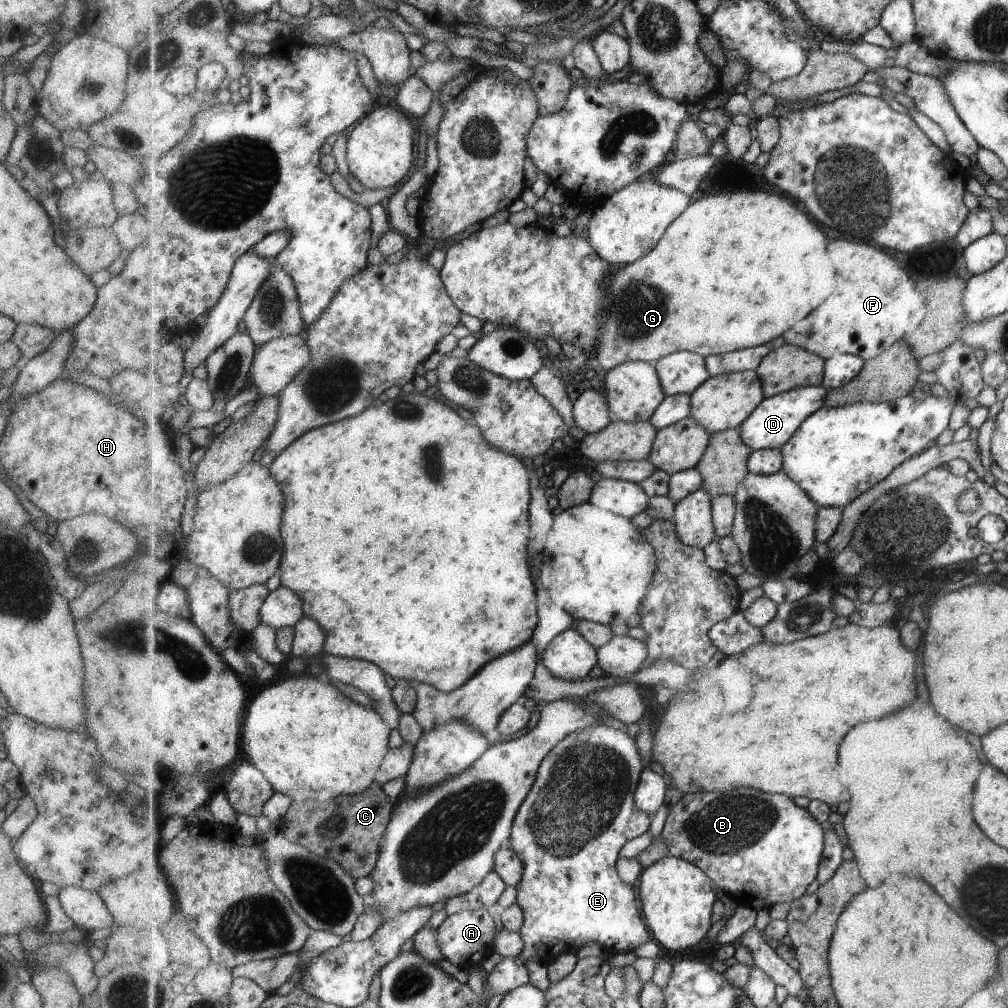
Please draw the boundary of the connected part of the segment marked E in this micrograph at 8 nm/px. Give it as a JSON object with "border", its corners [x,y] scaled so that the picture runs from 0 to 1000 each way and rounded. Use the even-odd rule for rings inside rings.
{"border":[[[598,718],[585,720],[562,730],[537,757],[530,781],[527,783],[526,789],[523,790],[518,801],[515,803],[514,809],[511,811],[506,829],[508,840],[514,845],[520,857],[520,868],[513,879],[514,896],[520,903],[521,908],[520,918],[516,923],[521,936],[517,948],[520,953],[525,952],[525,950],[533,950],[532,952],[543,957],[549,954],[556,946],[563,944],[571,946],[576,938],[586,937],[586,935],[592,935],[601,945],[622,944],[622,942],[629,943],[636,937],[640,937],[646,931],[646,928],[648,928],[643,921],[639,907],[636,907],[636,903],[632,899],[630,881],[628,881],[628,878],[619,876],[612,862],[613,851],[615,850],[617,841],[625,833],[644,824],[645,817],[647,816],[648,810],[635,803],[631,797],[631,784],[634,780],[639,760],[640,756],[636,753],[630,732],[624,730],[620,723],[610,723]]]}

